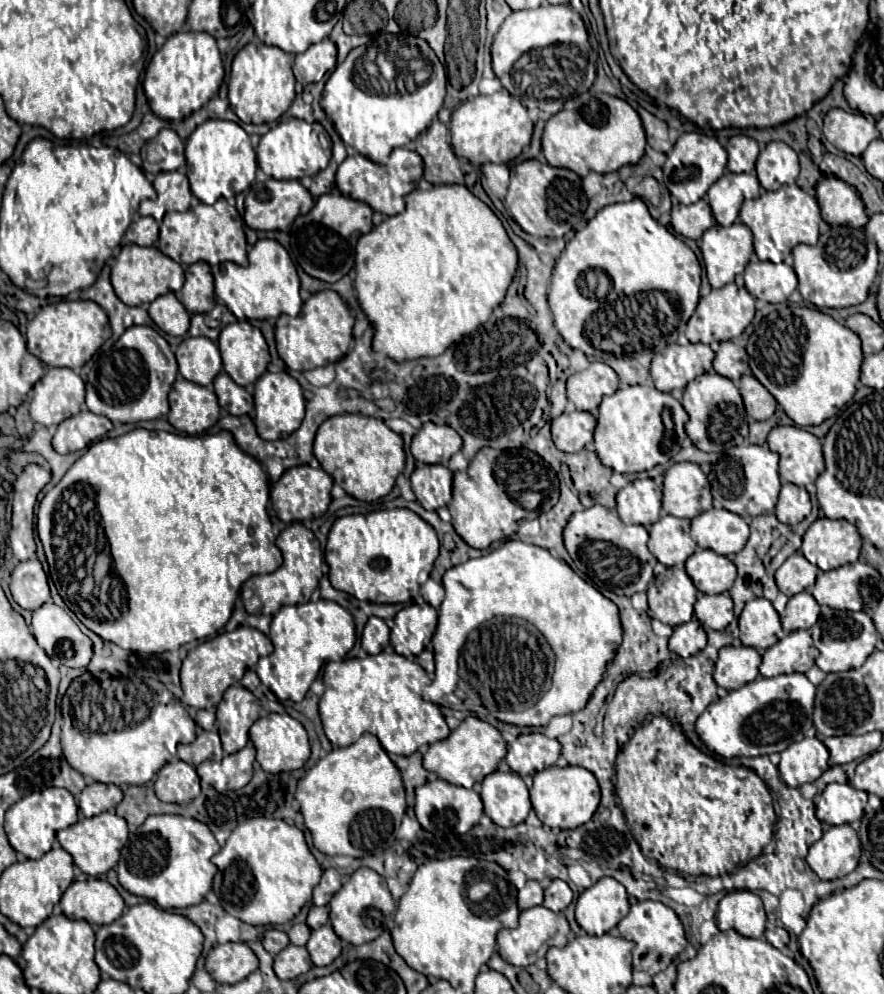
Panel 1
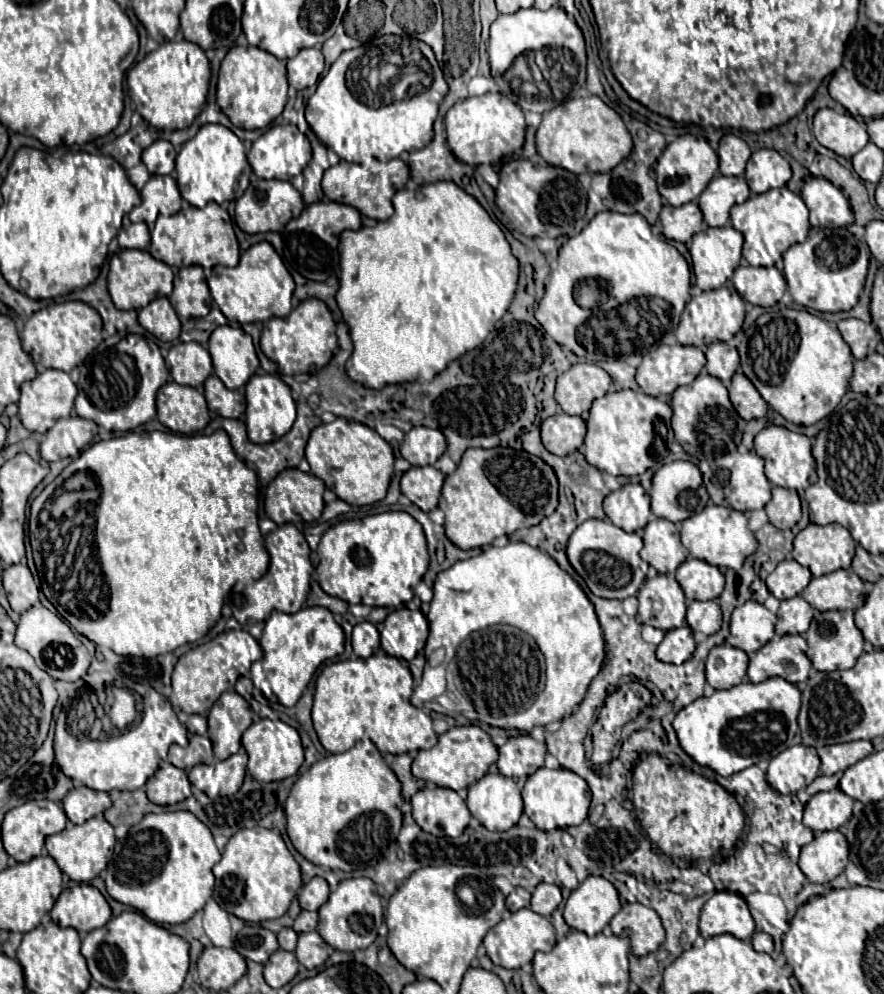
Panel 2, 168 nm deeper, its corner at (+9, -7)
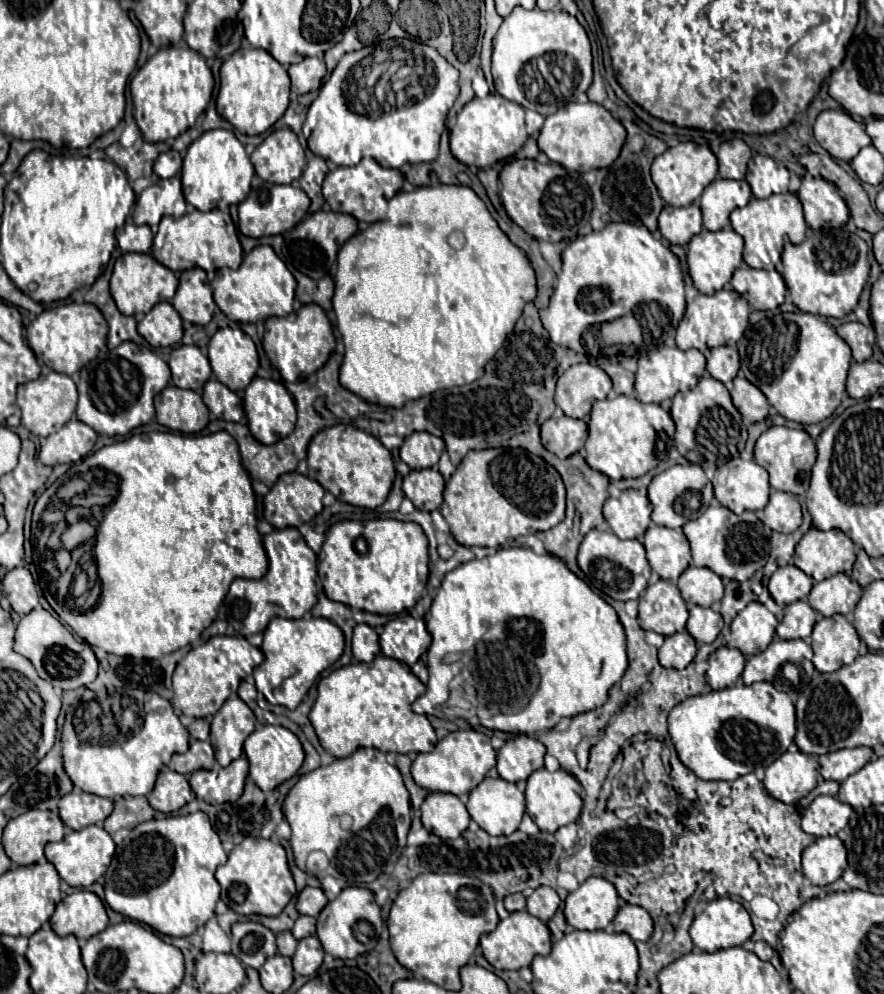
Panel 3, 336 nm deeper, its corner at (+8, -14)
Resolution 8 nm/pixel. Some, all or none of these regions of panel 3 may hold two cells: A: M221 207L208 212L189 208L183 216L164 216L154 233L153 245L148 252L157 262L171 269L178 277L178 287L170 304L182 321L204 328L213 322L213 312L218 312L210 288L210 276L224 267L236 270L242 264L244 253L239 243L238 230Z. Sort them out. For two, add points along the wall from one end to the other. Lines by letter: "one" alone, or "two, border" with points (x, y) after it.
A: two, border (177, 274), (182, 270), (193, 267), (200, 267), (209, 274)

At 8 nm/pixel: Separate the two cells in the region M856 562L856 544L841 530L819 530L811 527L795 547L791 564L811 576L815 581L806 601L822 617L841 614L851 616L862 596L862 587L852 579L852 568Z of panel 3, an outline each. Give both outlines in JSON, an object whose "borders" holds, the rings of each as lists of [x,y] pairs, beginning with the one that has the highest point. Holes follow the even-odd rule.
{"borders":[[[[811,527],[806,532],[795,547],[795,556],[792,557],[791,564],[795,565],[811,576],[815,582],[826,580],[835,574],[845,574],[852,577],[852,568],[856,562],[856,544],[851,541],[841,530],[819,530]]],[[[840,573],[821,582],[815,582],[806,601],[822,617],[834,614],[851,616],[862,591],[856,580]]]]}

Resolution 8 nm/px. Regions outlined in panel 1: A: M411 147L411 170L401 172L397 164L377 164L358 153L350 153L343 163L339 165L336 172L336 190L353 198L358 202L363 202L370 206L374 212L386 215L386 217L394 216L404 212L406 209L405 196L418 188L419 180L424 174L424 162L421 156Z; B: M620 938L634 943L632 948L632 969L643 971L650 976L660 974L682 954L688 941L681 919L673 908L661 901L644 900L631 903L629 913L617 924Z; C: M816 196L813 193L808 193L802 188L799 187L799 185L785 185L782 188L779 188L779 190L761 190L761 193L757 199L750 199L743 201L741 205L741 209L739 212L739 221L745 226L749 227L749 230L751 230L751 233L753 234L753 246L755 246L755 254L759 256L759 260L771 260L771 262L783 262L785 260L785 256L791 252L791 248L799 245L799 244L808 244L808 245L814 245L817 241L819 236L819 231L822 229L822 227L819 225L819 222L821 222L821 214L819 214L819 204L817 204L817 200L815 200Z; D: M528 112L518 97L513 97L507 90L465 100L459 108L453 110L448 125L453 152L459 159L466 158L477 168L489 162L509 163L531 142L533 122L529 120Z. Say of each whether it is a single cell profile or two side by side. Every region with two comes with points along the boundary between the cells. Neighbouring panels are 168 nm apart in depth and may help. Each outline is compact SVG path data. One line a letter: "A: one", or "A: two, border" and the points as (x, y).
A: one
B: one
C: one
D: one

